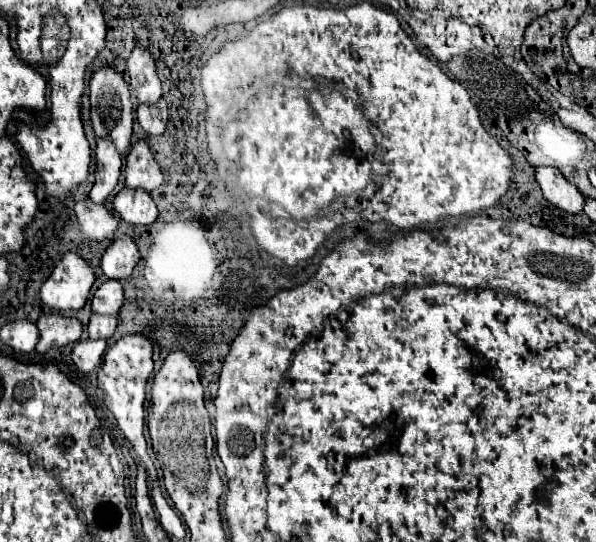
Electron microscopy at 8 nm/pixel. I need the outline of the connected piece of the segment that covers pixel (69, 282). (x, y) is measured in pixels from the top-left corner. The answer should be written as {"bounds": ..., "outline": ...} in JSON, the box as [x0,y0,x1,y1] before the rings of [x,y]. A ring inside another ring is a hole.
{"bounds":[41,252,95,314],"outline":[[[67,252],[41,286],[41,304],[57,314],[77,312],[85,306],[93,282],[95,274],[89,264],[81,256]]]}

